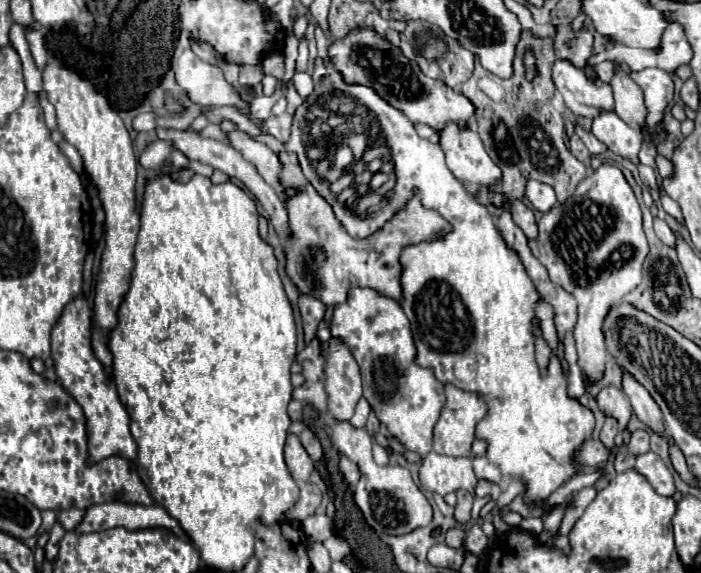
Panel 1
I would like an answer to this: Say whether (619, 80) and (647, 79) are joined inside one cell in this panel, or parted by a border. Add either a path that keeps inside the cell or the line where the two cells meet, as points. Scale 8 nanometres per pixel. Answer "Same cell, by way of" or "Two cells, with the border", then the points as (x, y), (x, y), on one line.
Two cells, with the border (631, 71), (630, 77), (640, 86), (640, 89), (642, 89), (644, 94), (646, 118), (644, 121), (643, 130)

